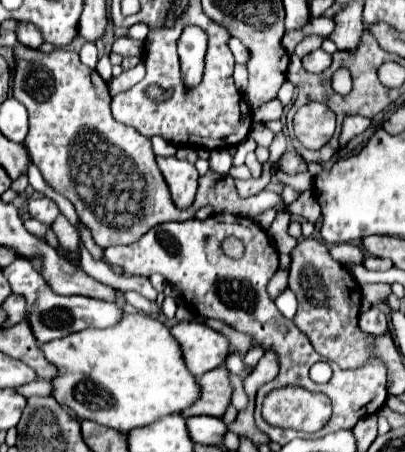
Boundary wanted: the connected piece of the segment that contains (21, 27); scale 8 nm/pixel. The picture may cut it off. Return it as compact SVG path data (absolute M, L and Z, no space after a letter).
M18 22L16 34L18 34L18 40L20 40L20 42L26 42L26 46L40 48L40 46L44 44L42 32L40 32L36 26L30 26L30 22Z

